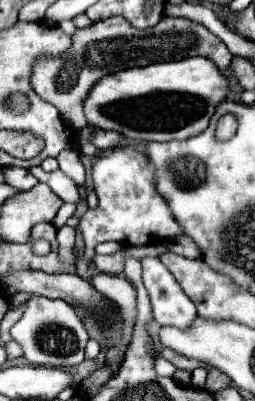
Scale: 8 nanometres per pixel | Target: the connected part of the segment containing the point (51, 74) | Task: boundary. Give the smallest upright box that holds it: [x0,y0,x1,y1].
[32,17,232,127]

